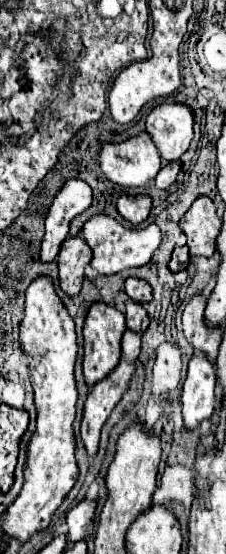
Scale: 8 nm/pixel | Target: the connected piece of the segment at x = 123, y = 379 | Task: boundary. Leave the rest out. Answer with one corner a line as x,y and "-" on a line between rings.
127,329
123,333
123,339
121,339
121,361
117,363
117,369
113,369
113,373
109,373
107,379
97,381
97,385
93,385
89,395
87,395
87,401
85,401
85,407
83,407
83,421
81,421
81,439
83,439
83,445
85,445
85,451
87,451
89,459
93,459
95,453
97,453
99,433
101,433
103,423
107,421
111,409
117,405
117,401
121,399
121,395
127,389
127,383
129,383
129,379
131,379
131,375
135,371
135,359
139,355
139,349
141,349
139,333
133,333
133,331

